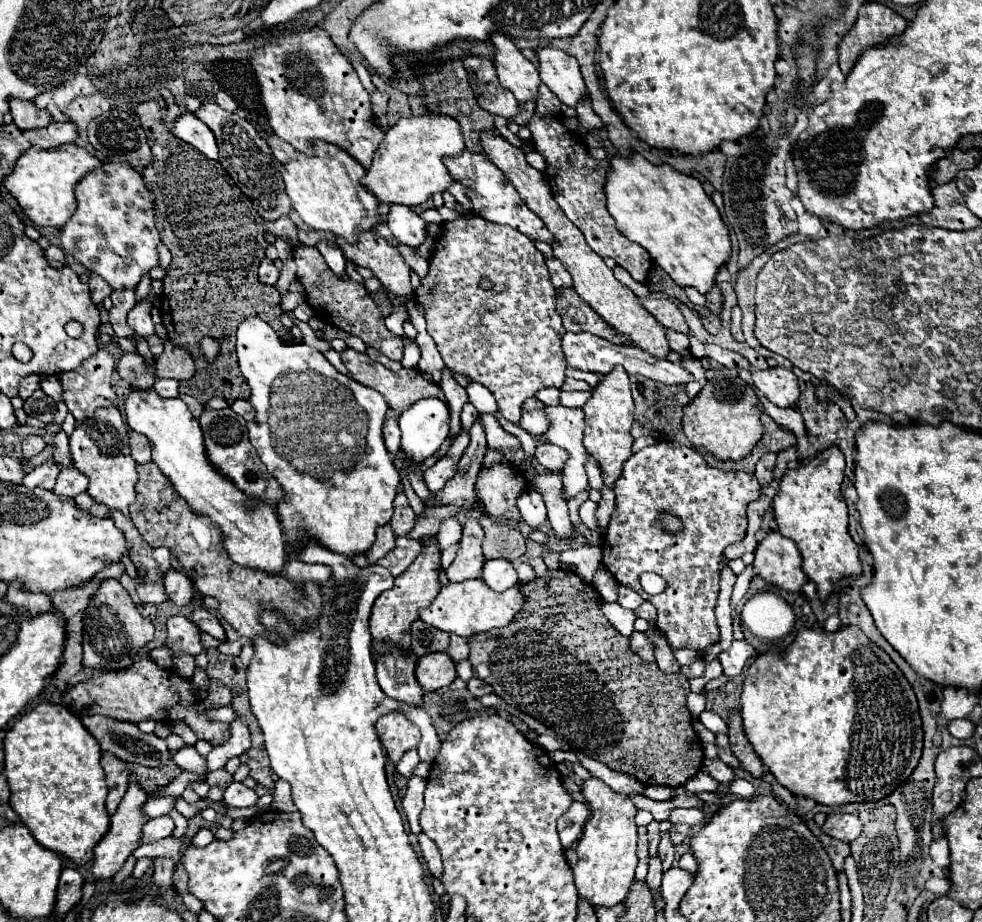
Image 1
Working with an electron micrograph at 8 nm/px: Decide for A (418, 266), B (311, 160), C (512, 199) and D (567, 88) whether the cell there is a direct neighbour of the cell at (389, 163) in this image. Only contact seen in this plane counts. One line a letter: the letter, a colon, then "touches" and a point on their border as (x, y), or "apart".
A: apart
B: touches (367, 188)
C: touches (446, 166)
D: apart

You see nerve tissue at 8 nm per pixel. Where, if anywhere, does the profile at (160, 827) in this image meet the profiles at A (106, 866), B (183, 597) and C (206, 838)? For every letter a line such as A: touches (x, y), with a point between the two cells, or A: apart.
A: touches (142, 828)
B: apart
C: apart

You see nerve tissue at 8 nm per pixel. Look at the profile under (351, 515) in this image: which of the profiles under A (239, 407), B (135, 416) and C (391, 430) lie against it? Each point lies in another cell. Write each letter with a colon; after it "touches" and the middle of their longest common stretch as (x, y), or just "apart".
A: touches (253, 410)
B: touches (280, 525)
C: touches (383, 437)

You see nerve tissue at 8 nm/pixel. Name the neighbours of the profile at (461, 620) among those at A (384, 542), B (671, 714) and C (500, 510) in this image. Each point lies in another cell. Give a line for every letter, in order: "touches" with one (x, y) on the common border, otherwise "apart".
A: apart
B: touches (506, 624)
C: apart

